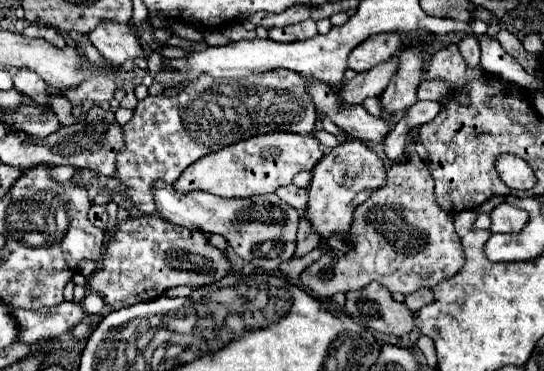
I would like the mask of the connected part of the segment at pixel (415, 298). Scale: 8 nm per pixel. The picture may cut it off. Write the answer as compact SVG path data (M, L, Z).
M421 288L421 290L417 290L417 292L409 294L409 296L405 296L403 304L405 304L411 312L417 312L417 310L419 310L419 308L423 308L425 304L429 304L431 300L433 300L431 290L429 290L429 288Z

